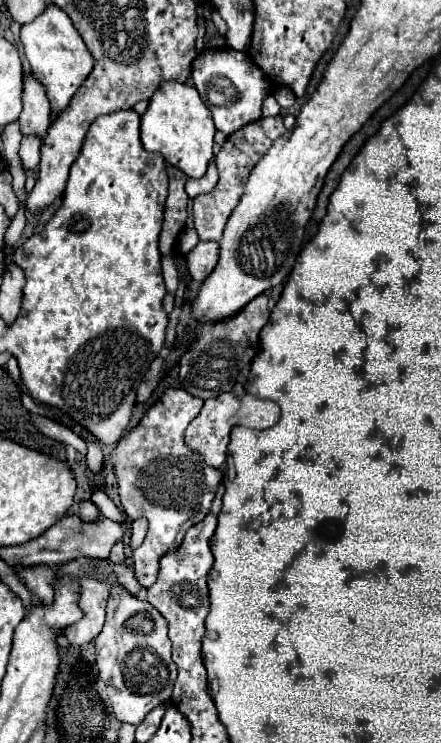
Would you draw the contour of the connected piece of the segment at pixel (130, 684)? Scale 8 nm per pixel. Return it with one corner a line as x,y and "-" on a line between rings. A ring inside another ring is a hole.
114,586
106,608
106,624
96,636
94,646
98,676
106,682
112,710
120,722
138,726
156,704
170,698
176,680
176,664
170,652
168,622
150,602
138,600
124,586

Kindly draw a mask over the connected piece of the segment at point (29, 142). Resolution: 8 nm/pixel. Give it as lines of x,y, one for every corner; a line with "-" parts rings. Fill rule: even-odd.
34,136
22,138
18,154
20,154
26,170
36,170
38,164
40,164
40,140
36,140

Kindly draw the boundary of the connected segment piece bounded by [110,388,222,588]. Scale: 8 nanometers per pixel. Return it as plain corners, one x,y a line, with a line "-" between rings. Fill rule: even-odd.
180,388
164,390
160,400
148,408
148,412
140,418
140,422
126,436
122,436
122,440
116,444
116,448
110,456
112,458
112,470
114,470
114,476
118,480
118,496
120,496
120,502
124,506
124,512
128,514
130,520
146,518
150,522
148,534
146,534
142,546
136,548
134,556
132,556
136,580
140,586
146,586
146,588
150,588
156,582
158,558
164,556
166,552
176,550
182,544
186,530
206,518
206,514
210,512
216,488
222,480
222,472
216,468
208,468
208,464
204,464
204,458
198,452
192,452
184,444
184,438
182,438
186,426
190,424
192,418
198,416
202,404
204,402
200,398
194,398

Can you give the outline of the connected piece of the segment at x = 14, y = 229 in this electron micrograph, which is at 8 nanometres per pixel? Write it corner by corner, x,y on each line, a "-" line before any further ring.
26,206
20,207
18,212
12,218
11,223
5,233
6,245
13,248
21,237
22,231
26,225

